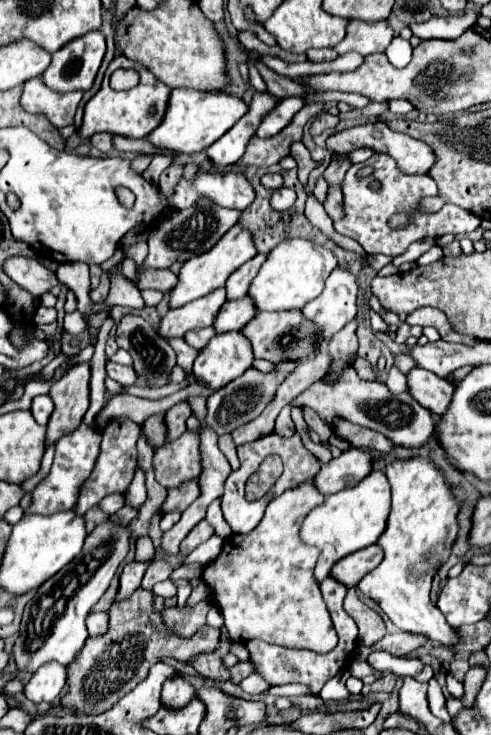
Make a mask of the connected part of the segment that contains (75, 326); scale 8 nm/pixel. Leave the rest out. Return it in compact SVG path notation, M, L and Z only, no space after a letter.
M75 311L75 313L71 313L71 315L65 315L65 323L63 323L63 327L65 327L65 331L67 333L71 333L71 335L81 335L83 331L85 331L85 319L83 319L83 315L79 313L79 311Z

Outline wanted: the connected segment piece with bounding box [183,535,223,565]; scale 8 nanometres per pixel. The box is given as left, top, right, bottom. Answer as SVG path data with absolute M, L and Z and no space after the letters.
M213 535L213 537L207 539L203 545L199 545L197 549L193 549L193 551L185 557L183 565L189 565L189 563L207 565L211 559L215 559L215 557L219 555L219 551L221 551L221 543L223 543L223 539L217 537L217 535Z

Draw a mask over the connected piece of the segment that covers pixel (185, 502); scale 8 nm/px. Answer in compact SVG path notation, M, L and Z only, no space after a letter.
M191 479L191 483L183 483L183 487L167 489L167 497L163 503L163 513L169 511L185 511L199 497L199 479Z

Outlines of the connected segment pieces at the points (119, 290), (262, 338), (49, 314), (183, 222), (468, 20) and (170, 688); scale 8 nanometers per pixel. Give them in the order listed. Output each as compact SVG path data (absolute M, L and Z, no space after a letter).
M117 271L111 277L111 289L103 305L125 305L131 309L139 309L143 307L143 299L137 285L129 281L121 271Z
M259 311L243 329L243 337L249 339L253 345L255 357L267 359L271 363L287 361L287 359L297 359L303 361L309 355L313 355L317 339L315 339L315 325L301 315L301 311L279 311L279 313L267 313Z
M39 305L39 309L37 309L35 315L33 315L33 321L35 321L37 325L53 323L55 319L57 319L57 309L55 309L55 307L43 307L43 305Z
M207 199L199 201L193 207L175 211L161 227L151 231L151 235L147 239L149 255L143 261L143 265L137 267L137 279L139 279L143 269L151 269L151 267L153 269L165 269L165 267L171 267L175 261L185 263L187 259L209 251L237 223L237 219L239 219L239 211L223 209L223 207L219 207L219 205L215 205L215 203L207 201Z
M467 11L465 15L431 17L425 23L409 25L409 29L419 39L457 39L461 33L475 25L475 15L475 11Z
M181 677L179 679L167 679L163 683L163 691L161 691L161 705L163 707L185 707L191 697L193 697L193 687L183 681Z

